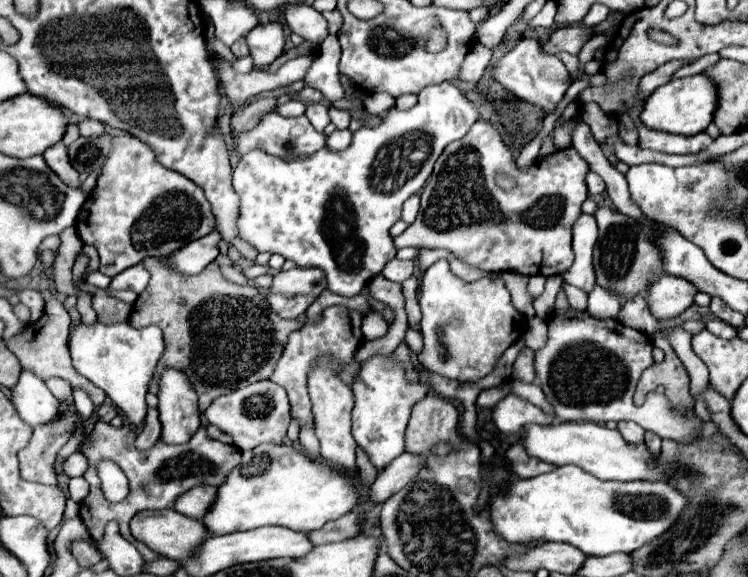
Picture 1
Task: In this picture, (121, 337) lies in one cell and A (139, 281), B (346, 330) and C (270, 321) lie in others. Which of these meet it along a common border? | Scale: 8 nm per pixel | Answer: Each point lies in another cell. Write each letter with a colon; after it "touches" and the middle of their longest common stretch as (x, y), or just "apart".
A: apart
B: apart
C: touches (163, 345)

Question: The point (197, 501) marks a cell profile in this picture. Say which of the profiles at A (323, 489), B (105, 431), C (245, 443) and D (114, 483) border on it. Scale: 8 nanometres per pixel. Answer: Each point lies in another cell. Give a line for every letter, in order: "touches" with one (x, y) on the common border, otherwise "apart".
A: touches (212, 505)
B: touches (194, 487)
C: apart
D: apart

